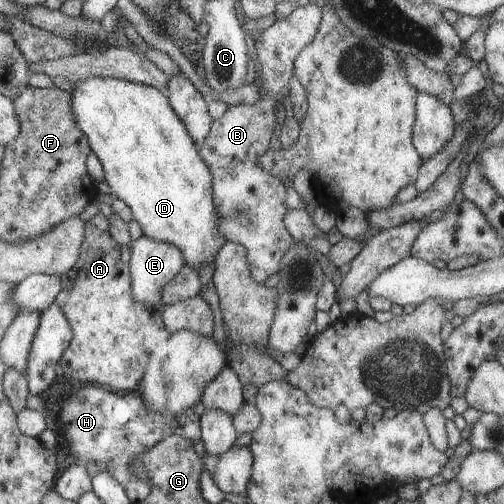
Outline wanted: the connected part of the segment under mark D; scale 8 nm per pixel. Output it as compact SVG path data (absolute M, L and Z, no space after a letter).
M90 76L80 80L80 82L74 82L73 86L74 89L70 94L72 94L72 114L76 118L76 126L79 126L80 130L88 137L90 144L92 144L92 152L101 160L104 167L105 180L110 186L112 197L123 200L128 204L131 208L133 219L140 224L144 235L152 238L152 240L158 240L158 242L172 244L176 248L180 248L180 252L183 252L186 258L186 265L189 265L190 268L199 271L202 266L212 264L216 260L220 248L227 242L226 236L220 232L220 226L218 226L220 216L216 212L215 201L212 200L212 171L210 166L204 162L203 157L200 156L199 144L191 137L187 125L184 124L183 120L180 120L175 109L170 106L171 102L168 102L168 98L164 94L160 94L160 90L153 86L106 76Z

